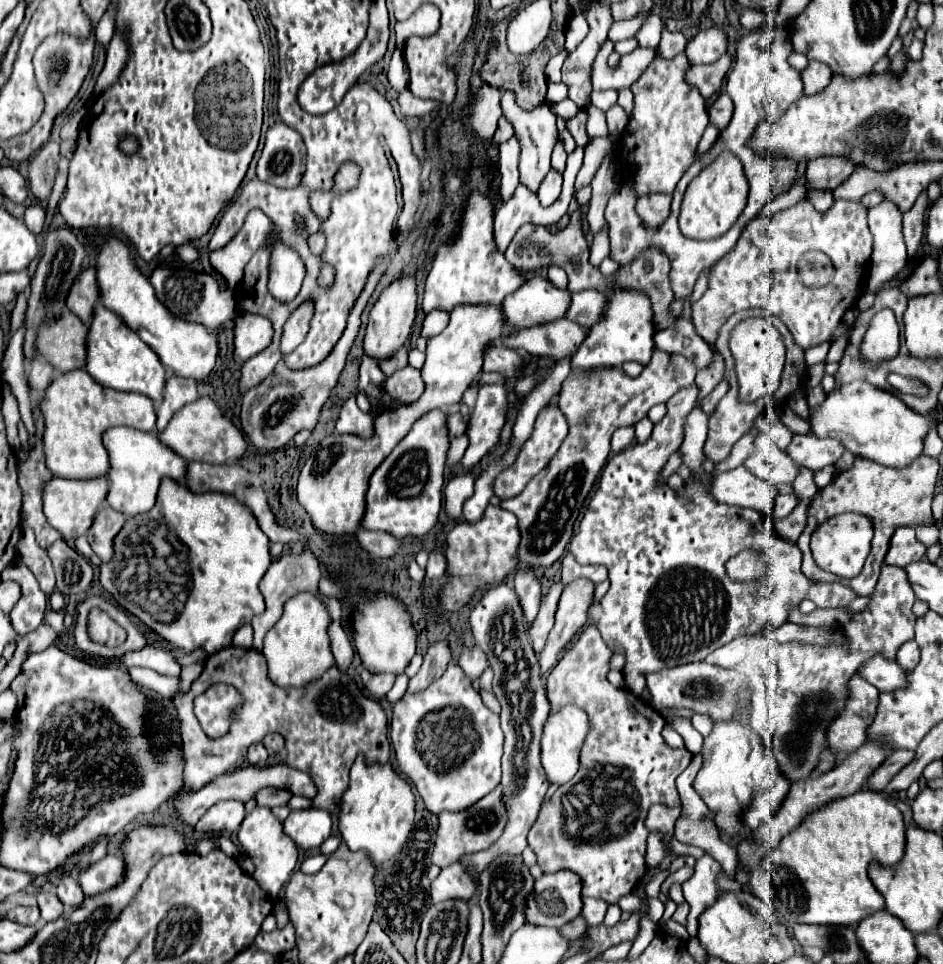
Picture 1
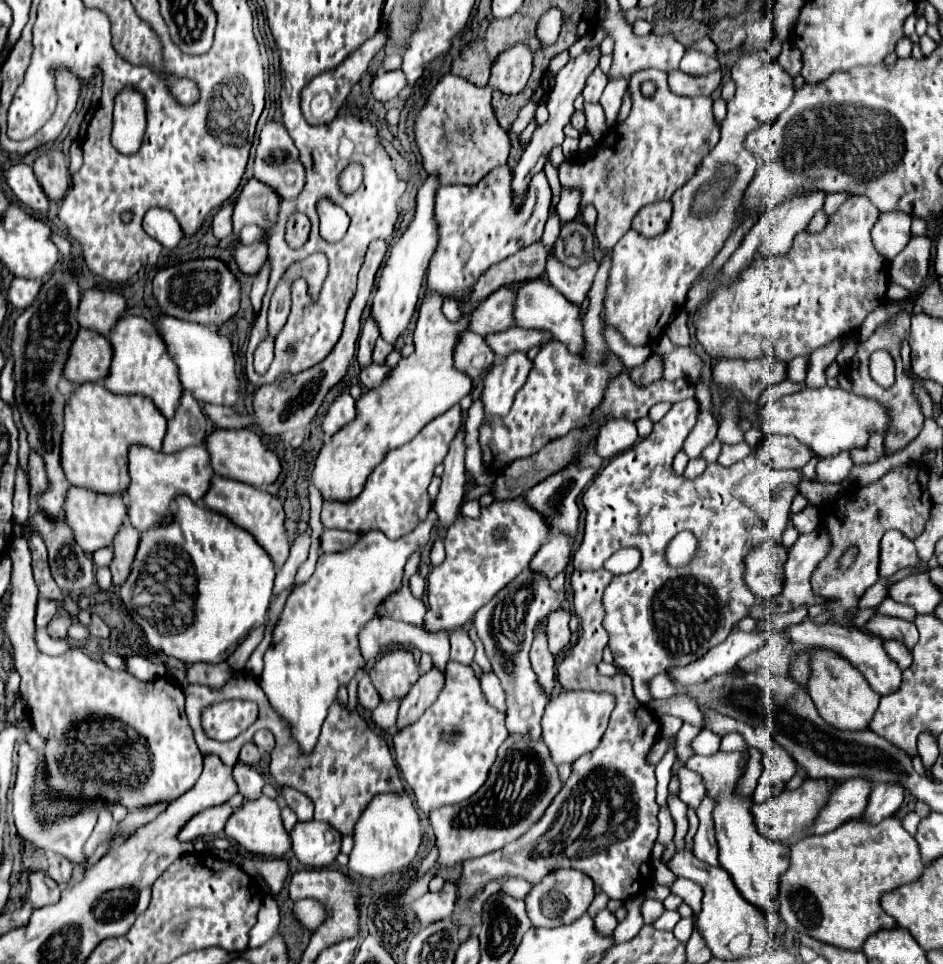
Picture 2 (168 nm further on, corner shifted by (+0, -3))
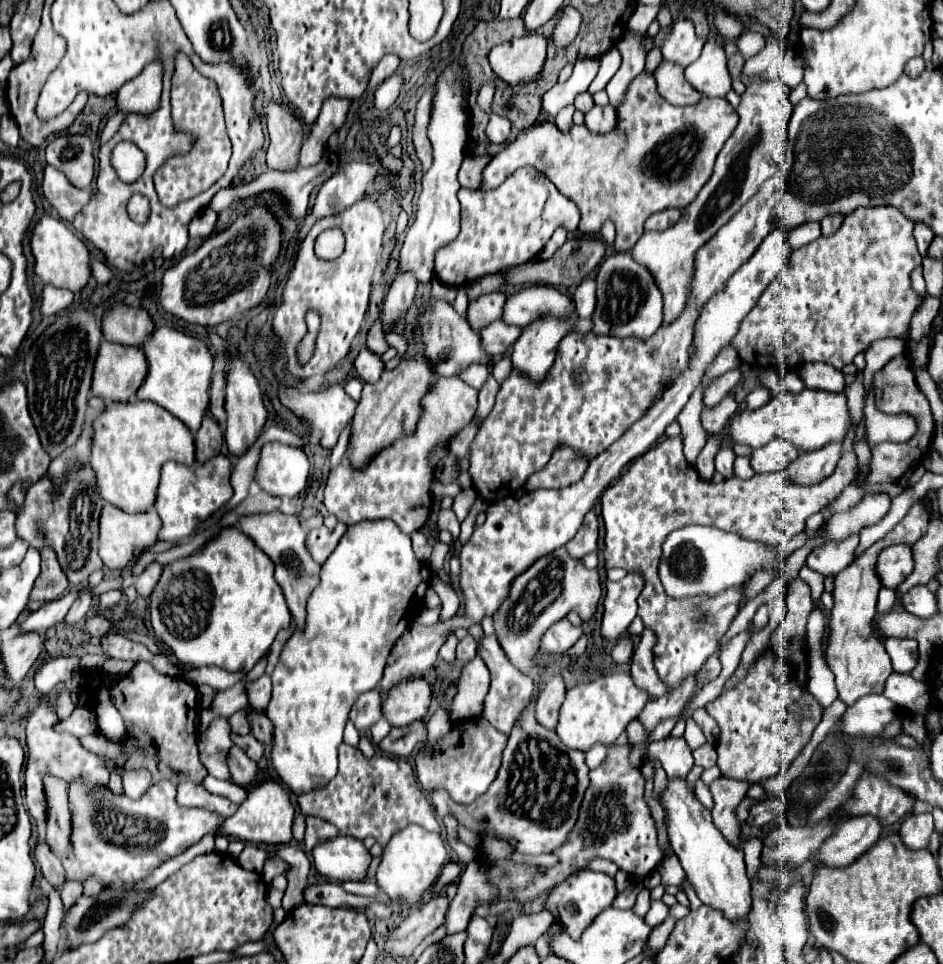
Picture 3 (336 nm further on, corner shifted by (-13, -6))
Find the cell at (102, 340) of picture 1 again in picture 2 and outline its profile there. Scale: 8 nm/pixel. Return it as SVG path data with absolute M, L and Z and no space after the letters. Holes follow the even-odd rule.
M122 314L108 332L108 340L112 344L112 364L108 376L104 378L104 388L112 394L148 396L166 418L172 418L182 394L182 386L178 382L176 364L172 362L172 358L168 358L164 342L156 334L154 324L142 316Z

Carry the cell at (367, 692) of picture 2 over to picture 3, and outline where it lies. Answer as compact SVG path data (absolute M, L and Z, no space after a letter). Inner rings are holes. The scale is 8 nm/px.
M373 689L357 697L349 713L349 719L353 721L357 731L369 731L369 727L381 719L381 703L383 699L379 695L379 689Z

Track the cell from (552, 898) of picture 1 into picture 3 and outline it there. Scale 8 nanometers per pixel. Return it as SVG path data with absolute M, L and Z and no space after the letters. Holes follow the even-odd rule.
M577 871L573 875L569 875L561 885L557 885L553 889L553 893L549 895L549 901L545 903L545 909L549 909L555 917L555 923L563 925L563 929L571 935L571 937L581 937L581 933L593 923L593 919L605 911L607 907L611 907L611 903L617 897L617 887L615 887L615 879L605 875L605 873L597 873L597 871Z

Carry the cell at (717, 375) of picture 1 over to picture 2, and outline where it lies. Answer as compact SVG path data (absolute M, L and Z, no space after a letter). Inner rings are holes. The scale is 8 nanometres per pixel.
M700 410L698 422L692 428L692 432L688 434L688 438L684 440L684 446L682 446L686 456L688 458L700 456L700 452L716 438L716 430L718 430L718 422L714 420L714 416L708 414L706 410Z

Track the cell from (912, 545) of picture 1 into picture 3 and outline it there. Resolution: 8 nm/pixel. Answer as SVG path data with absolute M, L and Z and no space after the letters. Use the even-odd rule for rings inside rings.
M893 545L879 553L875 573L883 587L897 589L913 571L913 555L909 545Z

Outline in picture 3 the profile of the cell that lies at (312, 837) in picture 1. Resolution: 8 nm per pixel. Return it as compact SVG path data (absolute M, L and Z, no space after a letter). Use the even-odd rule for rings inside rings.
M337 835L333 841L325 841L313 849L315 867L321 875L335 881L363 881L373 861L369 849L361 841Z

